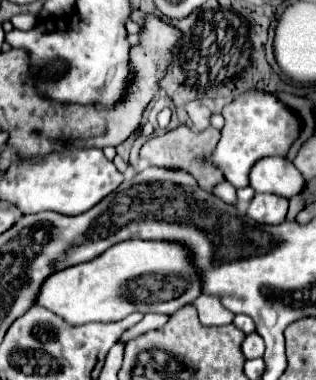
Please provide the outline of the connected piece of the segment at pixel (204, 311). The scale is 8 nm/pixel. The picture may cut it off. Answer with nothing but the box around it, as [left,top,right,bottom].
[193,294,235,326]

